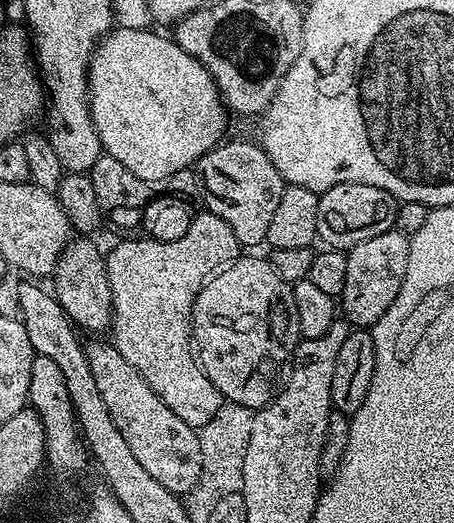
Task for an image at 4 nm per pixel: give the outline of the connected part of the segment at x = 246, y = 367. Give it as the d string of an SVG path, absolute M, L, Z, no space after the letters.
M240 256L236 258L234 262L224 266L222 270L212 274L211 277L207 279L206 284L201 288L201 292L193 304L193 312L191 313L191 333L193 335L193 346L197 351L197 361L199 365L203 367L203 371L209 376L209 380L217 387L220 394L223 395L224 399L226 399L228 403L243 405L252 411L262 410L273 397L273 391L276 389L275 377L279 374L279 365L281 365L286 358L289 358L289 352L294 351L301 338L299 333L299 321L297 320L295 291L292 283L281 280L281 276L277 276L277 272L271 267L270 261L268 261L266 257L246 258L246 256Z

